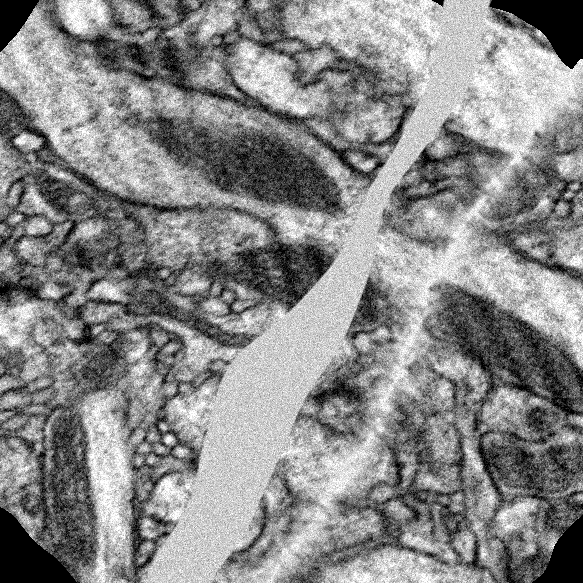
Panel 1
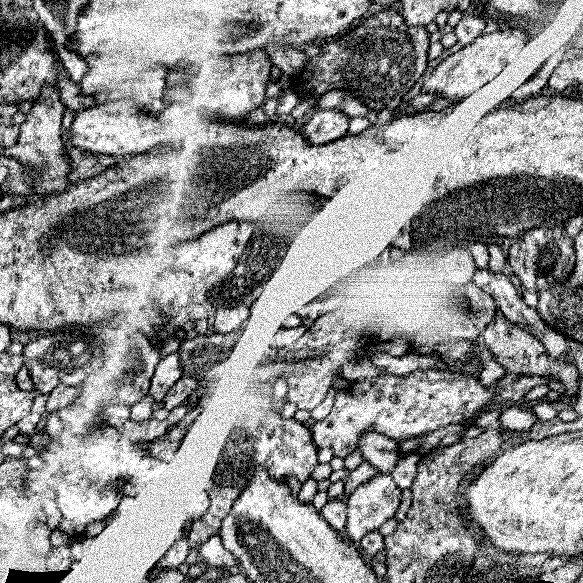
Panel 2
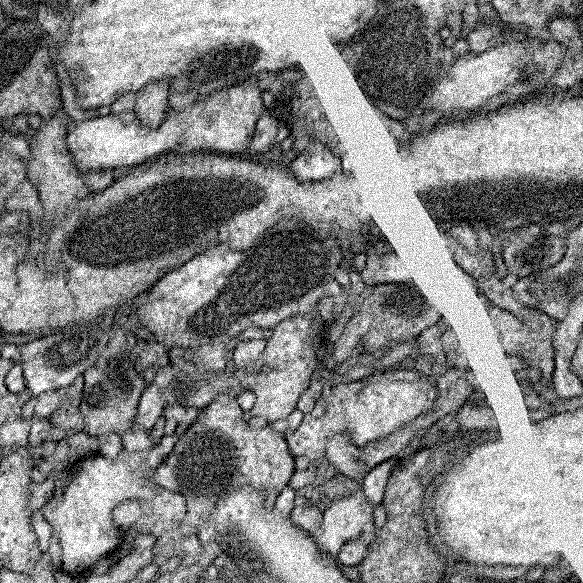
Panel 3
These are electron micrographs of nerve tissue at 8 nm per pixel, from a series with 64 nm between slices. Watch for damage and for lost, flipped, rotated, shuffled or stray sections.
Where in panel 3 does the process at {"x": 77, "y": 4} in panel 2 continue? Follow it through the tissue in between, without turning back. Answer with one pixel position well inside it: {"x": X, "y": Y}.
{"x": 63, "y": 2}

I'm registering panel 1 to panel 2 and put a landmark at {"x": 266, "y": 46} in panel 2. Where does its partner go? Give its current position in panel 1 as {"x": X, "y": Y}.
{"x": 405, "y": 109}

